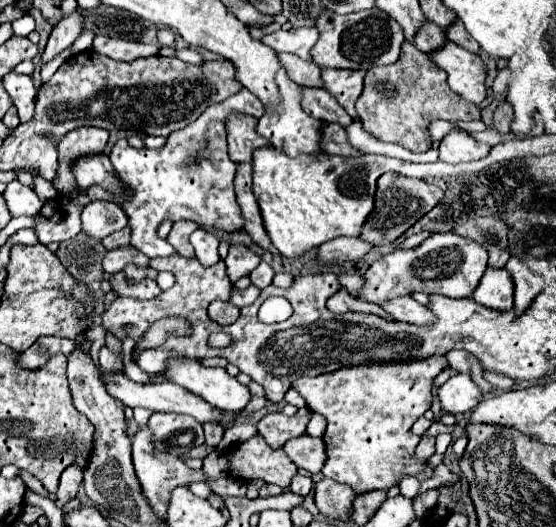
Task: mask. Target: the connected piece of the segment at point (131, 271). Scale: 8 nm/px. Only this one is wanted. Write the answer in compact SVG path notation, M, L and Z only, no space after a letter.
M130 264L128 266L128 278L132 278L132 280L144 280L144 278L156 278L156 270L152 270L152 268L138 268L138 266L134 266L134 264Z

